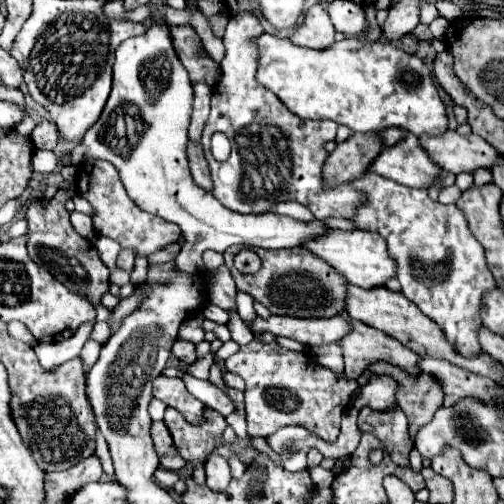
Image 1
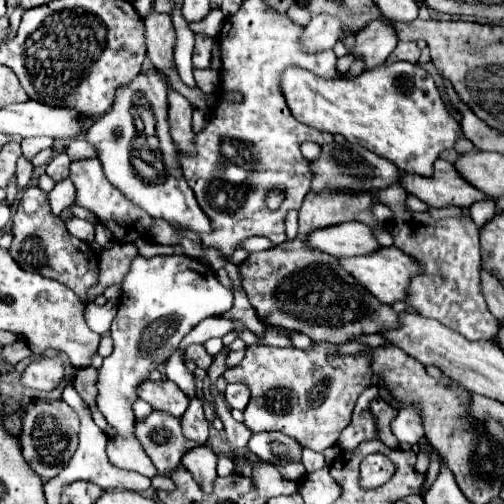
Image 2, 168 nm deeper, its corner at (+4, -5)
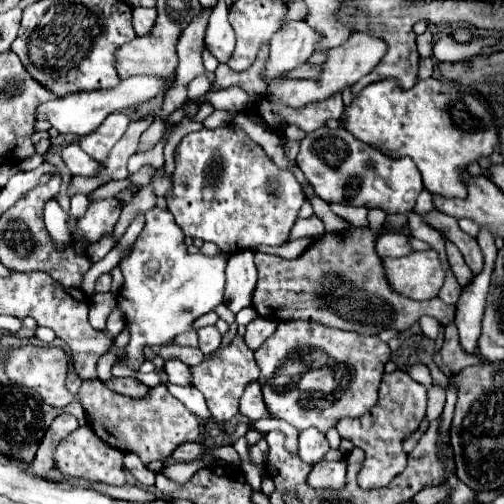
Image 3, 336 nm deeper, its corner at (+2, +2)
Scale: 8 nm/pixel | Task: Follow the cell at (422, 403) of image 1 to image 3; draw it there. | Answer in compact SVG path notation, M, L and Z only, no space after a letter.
M455 323L445 327L445 339L443 339L443 345L439 349L439 355L441 355L443 365L447 365L451 373L459 373L463 367L477 363L477 359L473 359L469 353L463 351L459 337L457 337Z

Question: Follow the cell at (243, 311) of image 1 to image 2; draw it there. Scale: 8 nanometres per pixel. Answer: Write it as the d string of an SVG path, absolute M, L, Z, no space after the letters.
M137 254L133 258L131 268L127 276L123 278L123 294L119 298L117 314L111 322L111 338L115 340L115 350L111 356L103 360L103 366L99 368L99 382L97 382L97 388L99 388L97 406L103 412L109 426L113 426L113 430L117 432L117 436L109 438L107 442L107 456L113 466L123 470L135 470L147 477L157 475L157 468L153 466L153 462L149 460L149 456L145 454L145 450L141 448L141 444L137 442L133 434L135 414L131 410L131 404L133 400L137 400L137 384L147 380L149 372L153 368L159 368L179 348L181 338L189 334L201 320L211 316L223 316L231 306L233 306L233 292L225 290L225 286L217 280L215 270L197 258L191 258L185 254L151 256L151 258L143 258L141 254Z

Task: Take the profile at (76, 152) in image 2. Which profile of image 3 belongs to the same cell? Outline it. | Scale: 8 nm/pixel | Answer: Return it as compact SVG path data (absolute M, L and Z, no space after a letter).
M113 113L93 133L81 137L79 145L93 159L105 161L109 157L109 151L113 149L113 145L123 137L127 125L129 125L129 117L127 115Z

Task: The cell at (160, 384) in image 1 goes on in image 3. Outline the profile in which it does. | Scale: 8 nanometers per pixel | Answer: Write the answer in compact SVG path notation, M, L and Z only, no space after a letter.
M123 377L123 379L111 379L107 383L109 389L121 393L121 395L127 395L127 397L145 397L151 387L143 385L139 379L133 379L133 377Z

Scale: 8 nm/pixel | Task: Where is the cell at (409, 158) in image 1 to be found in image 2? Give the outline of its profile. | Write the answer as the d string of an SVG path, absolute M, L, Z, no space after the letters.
M437 160L435 164L435 176L423 178L423 176L413 176L405 174L401 180L403 188L417 196L421 202L425 202L429 208L445 208L445 206L459 206L459 208L469 208L475 202L481 200L493 200L485 196L481 190L471 186L451 162Z

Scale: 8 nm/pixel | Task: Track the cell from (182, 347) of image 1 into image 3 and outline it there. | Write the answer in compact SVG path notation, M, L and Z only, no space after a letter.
M213 325L197 329L197 335L199 335L199 349L203 351L203 355L213 353L219 347L219 343L221 343L221 335L219 335L219 331Z

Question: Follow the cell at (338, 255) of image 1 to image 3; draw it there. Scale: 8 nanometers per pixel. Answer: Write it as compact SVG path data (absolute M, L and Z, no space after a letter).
M433 249L411 251L407 257L385 257L383 271L391 289L409 299L433 299L443 285L443 269Z

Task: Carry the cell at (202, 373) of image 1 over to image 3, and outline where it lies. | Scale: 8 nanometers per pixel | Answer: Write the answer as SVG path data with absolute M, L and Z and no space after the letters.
M195 329L189 331L189 333L182 333L173 341L173 343L177 343L177 345L183 345L183 347L198 347L198 335Z

